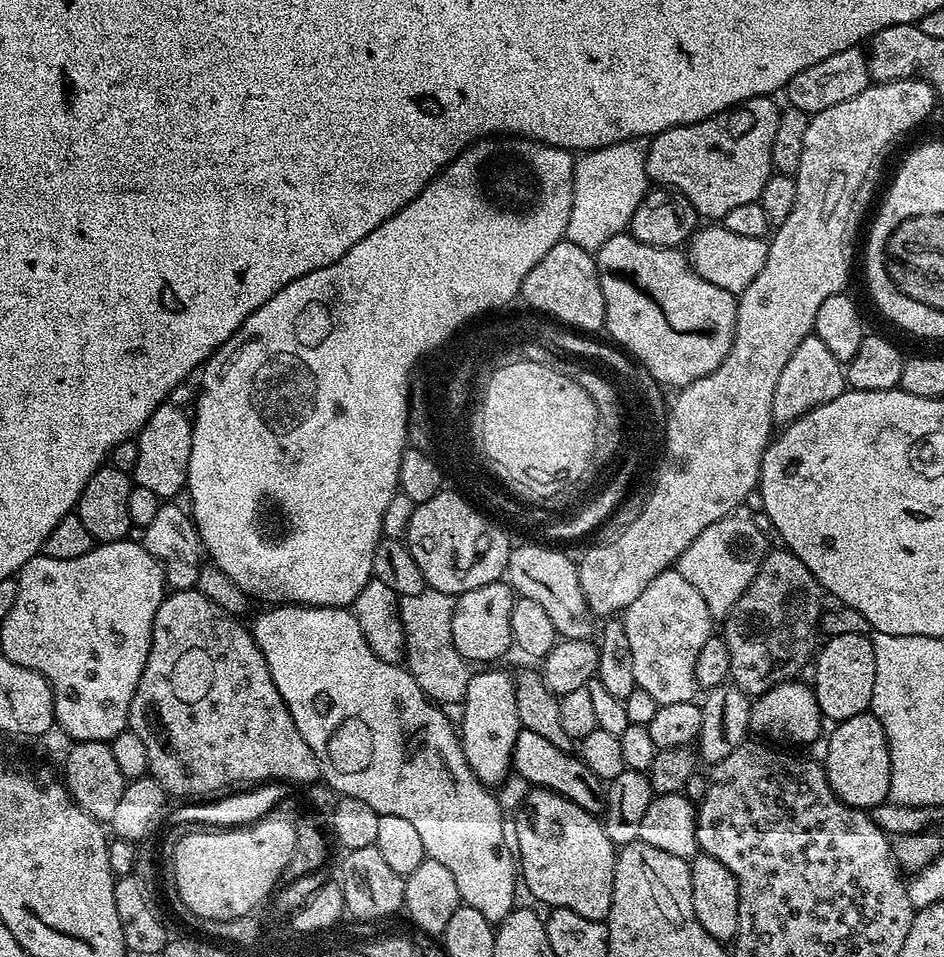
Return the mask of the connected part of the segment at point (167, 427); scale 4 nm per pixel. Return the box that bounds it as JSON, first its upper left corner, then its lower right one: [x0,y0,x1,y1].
[130,402,192,498]

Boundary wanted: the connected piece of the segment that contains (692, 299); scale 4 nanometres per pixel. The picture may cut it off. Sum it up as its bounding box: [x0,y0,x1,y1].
[594,234,737,390]

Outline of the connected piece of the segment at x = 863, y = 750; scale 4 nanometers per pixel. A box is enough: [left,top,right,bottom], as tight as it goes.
[823,711,890,810]

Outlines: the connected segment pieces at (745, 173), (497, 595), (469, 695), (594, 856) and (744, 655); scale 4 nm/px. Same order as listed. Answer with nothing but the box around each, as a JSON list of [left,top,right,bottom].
[[644,96,782,222],[450,579,516,666],[458,666,521,785],[514,786,617,921],[722,551,826,698]]

